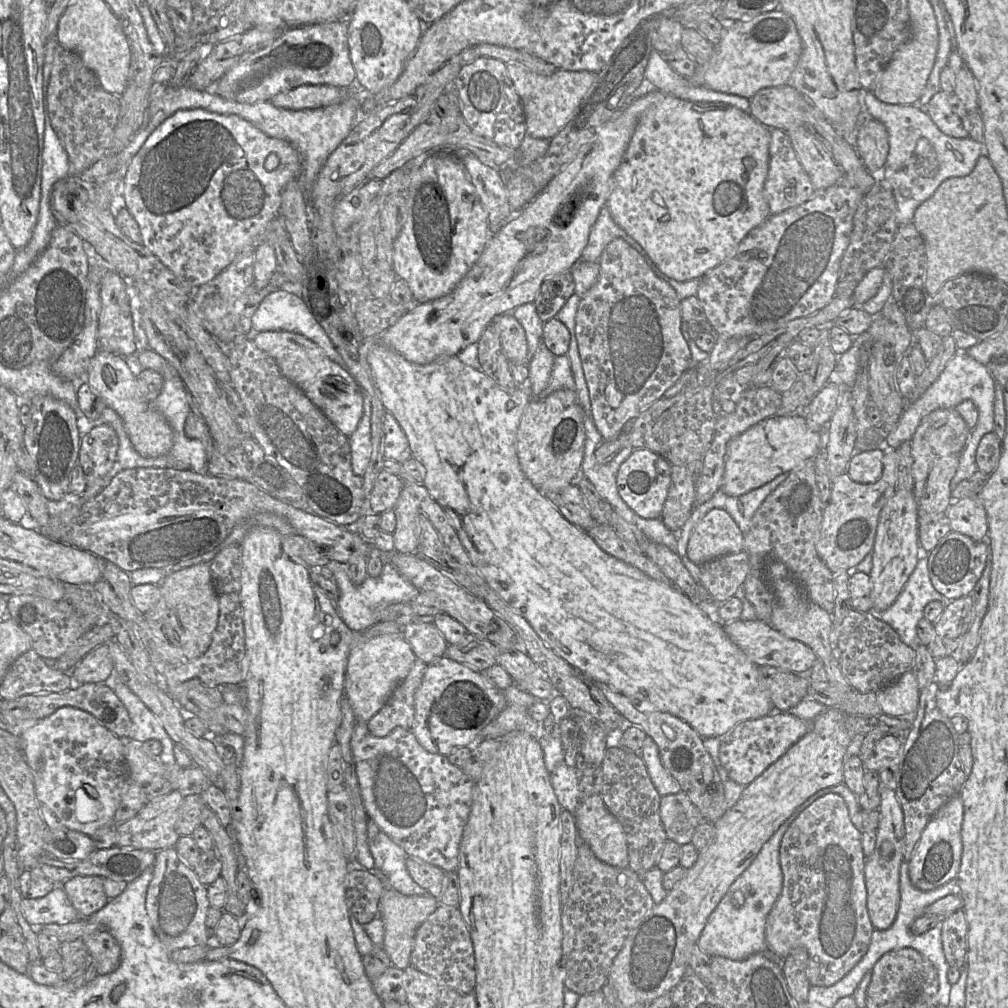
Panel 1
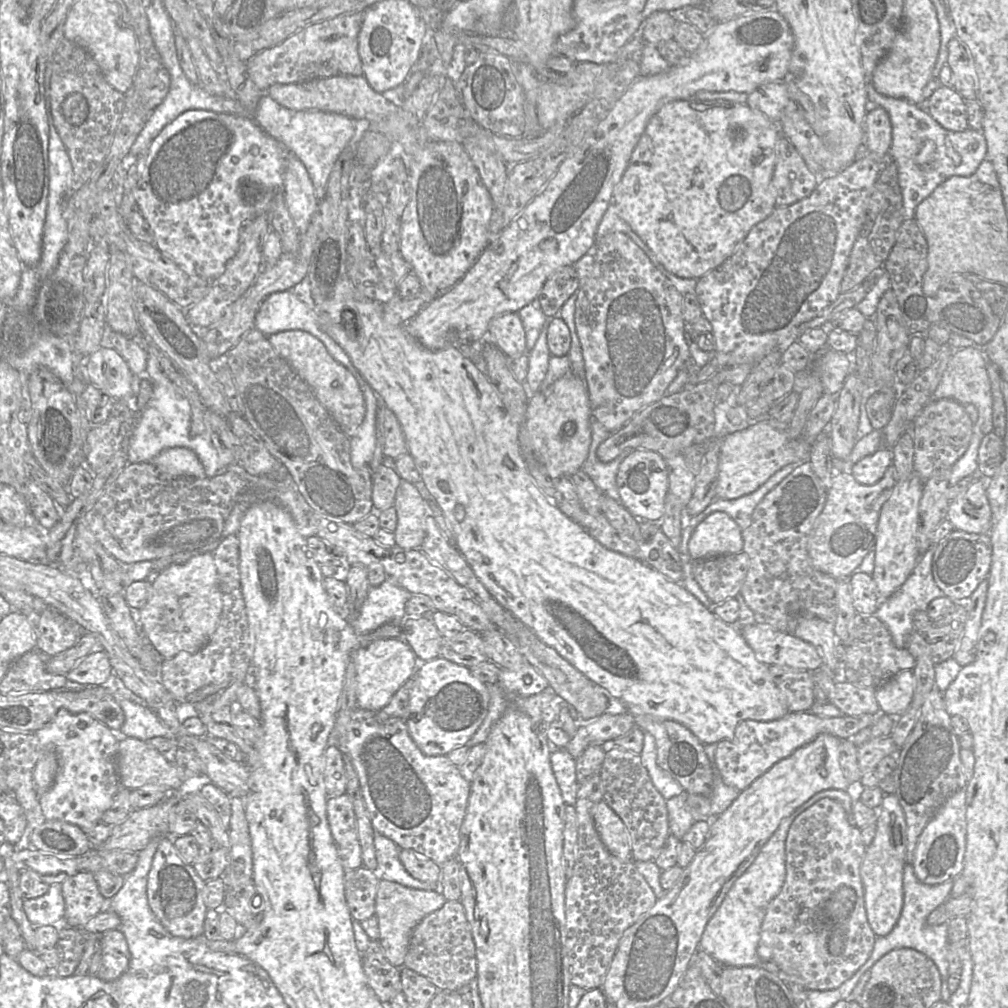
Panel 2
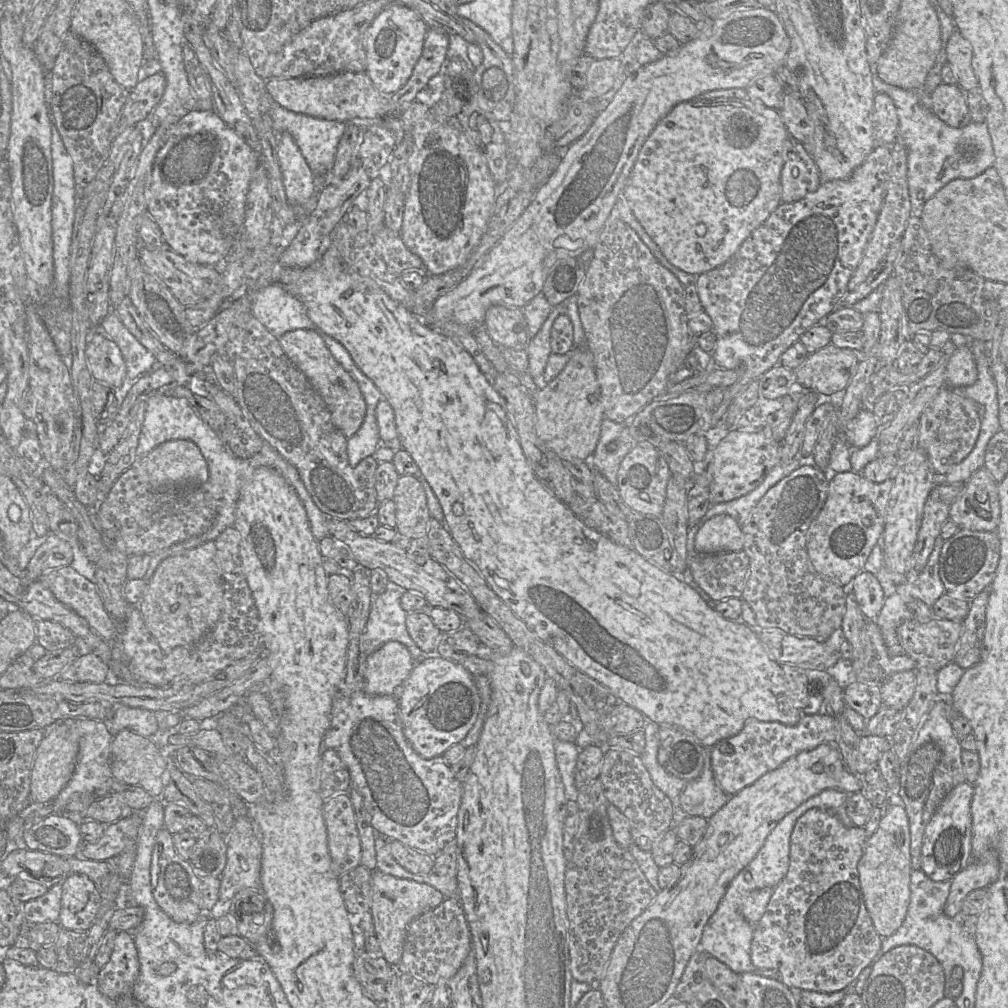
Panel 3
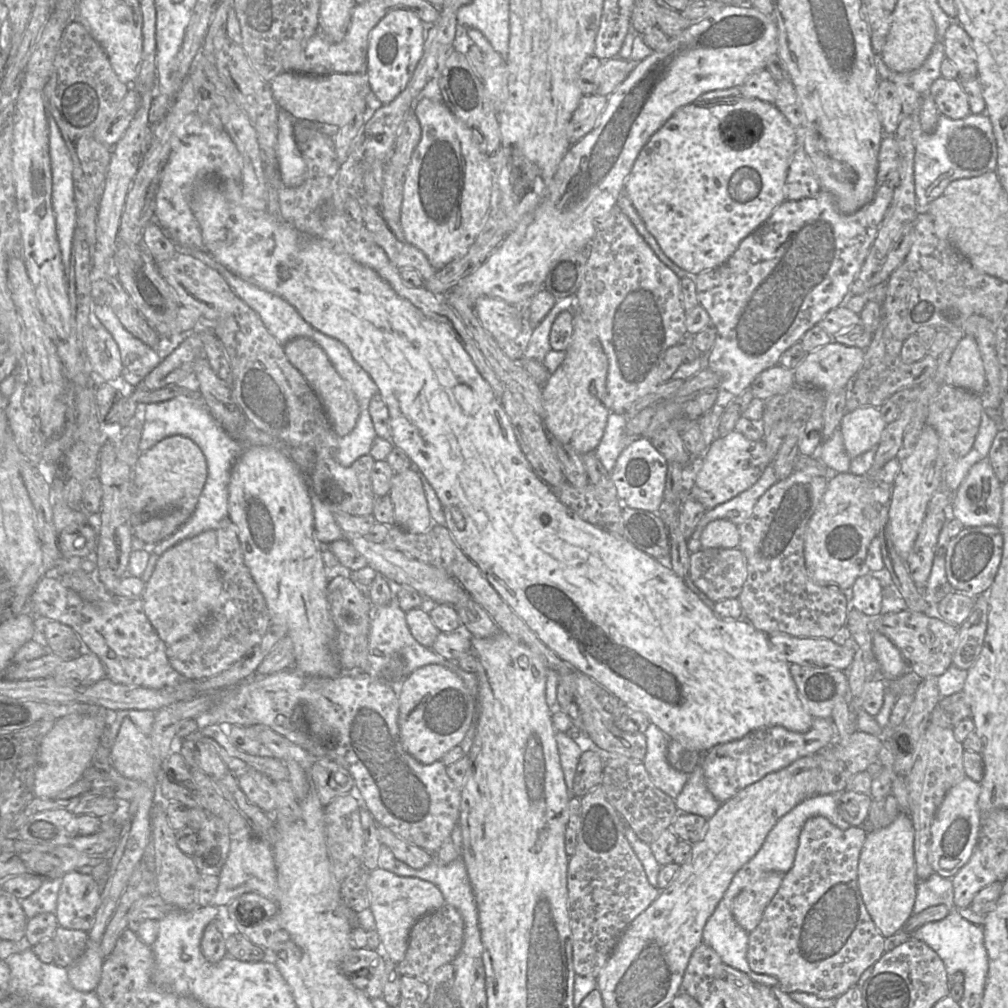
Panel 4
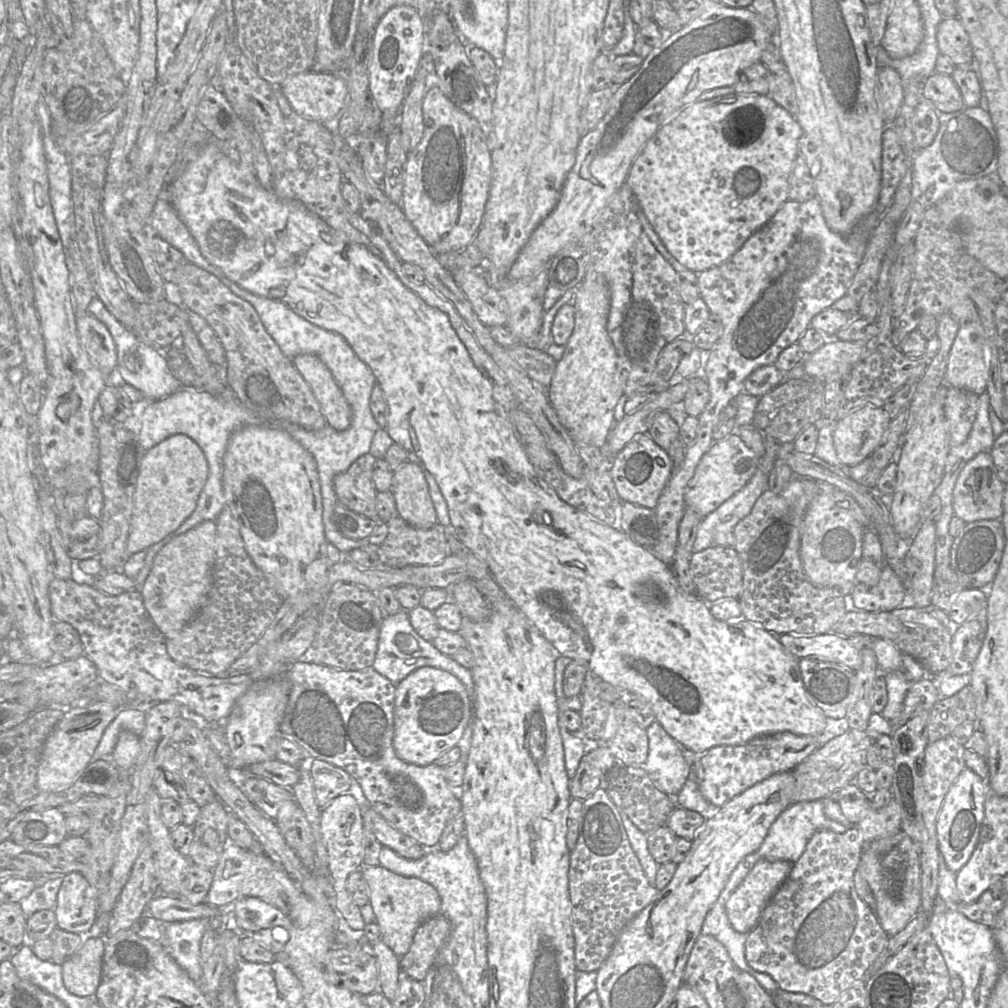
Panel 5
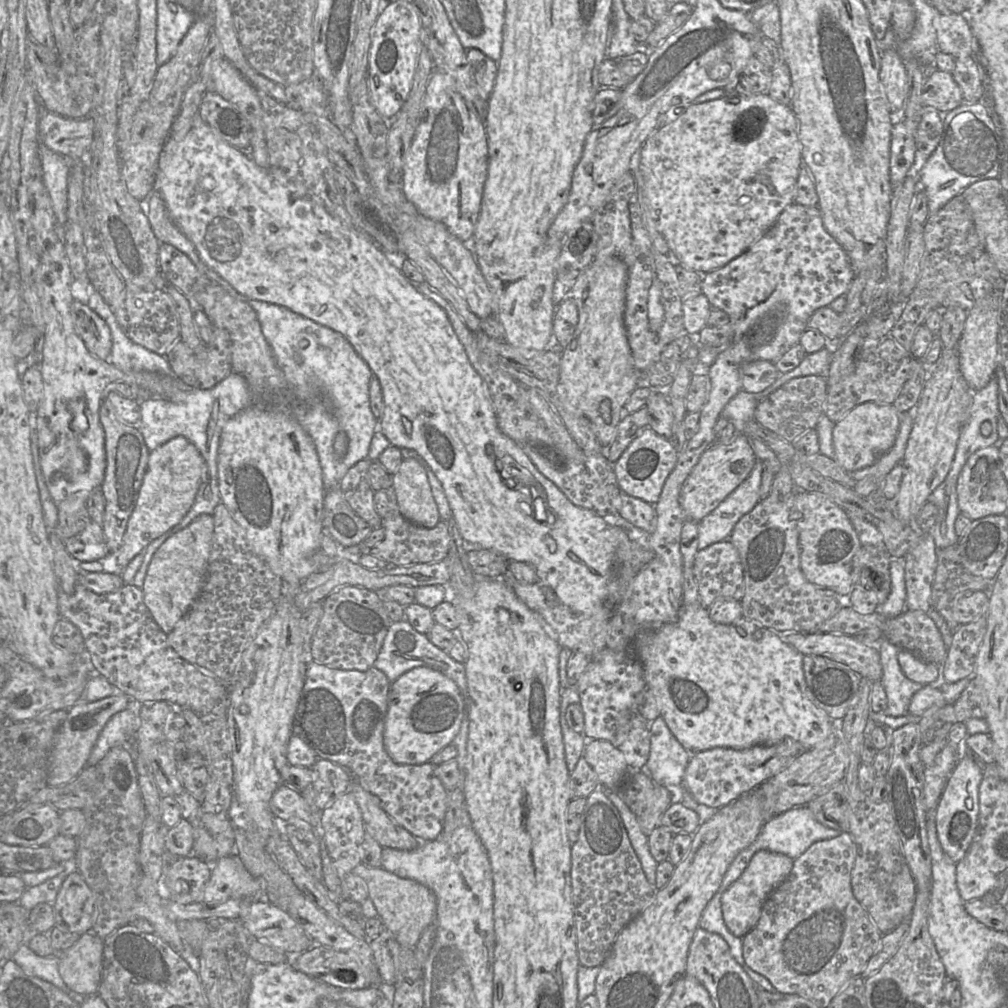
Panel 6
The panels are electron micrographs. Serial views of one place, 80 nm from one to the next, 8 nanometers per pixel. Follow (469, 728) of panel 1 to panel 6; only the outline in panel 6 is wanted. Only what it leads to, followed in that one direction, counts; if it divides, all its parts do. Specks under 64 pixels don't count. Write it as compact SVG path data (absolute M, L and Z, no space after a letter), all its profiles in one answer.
M416 667L391 683L389 703L386 715L383 742L390 758L400 765L422 765L453 743L458 734L463 718L465 700L458 686L441 672L428 668Z

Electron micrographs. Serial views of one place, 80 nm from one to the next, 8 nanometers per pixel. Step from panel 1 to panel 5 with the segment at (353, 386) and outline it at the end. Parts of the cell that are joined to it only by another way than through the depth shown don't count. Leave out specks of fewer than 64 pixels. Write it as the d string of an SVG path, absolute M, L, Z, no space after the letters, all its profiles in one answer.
M299 354L292 363L310 386L326 422L337 431L346 430L352 410L331 371L315 354Z

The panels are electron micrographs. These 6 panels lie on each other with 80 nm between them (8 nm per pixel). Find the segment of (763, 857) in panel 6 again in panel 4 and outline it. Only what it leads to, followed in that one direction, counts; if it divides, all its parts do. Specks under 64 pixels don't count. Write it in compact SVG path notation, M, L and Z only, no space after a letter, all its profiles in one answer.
M774 871L762 874L733 900L733 917L747 933L752 932L760 923L765 908L781 885L784 874Z

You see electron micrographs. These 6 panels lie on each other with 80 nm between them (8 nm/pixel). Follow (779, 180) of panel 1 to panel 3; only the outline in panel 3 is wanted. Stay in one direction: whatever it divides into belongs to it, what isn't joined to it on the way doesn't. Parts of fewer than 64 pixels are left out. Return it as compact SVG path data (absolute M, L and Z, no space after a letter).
M789 137L780 173L781 201L798 201L817 190L821 183L818 167L804 144Z

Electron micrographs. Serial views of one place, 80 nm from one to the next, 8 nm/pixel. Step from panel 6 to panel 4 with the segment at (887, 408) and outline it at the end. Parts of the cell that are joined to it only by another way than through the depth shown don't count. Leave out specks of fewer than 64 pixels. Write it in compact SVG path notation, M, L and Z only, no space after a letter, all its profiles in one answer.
M861 407L846 412L839 430L850 459L877 447L886 425L877 407Z

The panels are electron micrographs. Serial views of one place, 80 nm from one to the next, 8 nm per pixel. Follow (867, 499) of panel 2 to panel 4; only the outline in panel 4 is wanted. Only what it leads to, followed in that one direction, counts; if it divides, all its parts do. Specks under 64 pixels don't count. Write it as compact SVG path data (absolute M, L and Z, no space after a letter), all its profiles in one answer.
M849 471L830 477L825 493L804 533L805 566L818 584L836 584L845 592L859 576L870 573L864 561L872 540L888 522L891 486Z

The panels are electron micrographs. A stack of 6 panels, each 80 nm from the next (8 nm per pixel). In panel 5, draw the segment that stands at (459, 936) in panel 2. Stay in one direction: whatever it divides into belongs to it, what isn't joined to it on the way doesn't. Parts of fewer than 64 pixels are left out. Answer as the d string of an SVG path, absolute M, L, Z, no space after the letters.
M441 913L422 923L414 934L409 951L400 959L402 976L407 976L420 982L424 981L429 970L434 965L439 951L449 939L451 929L450 921Z

